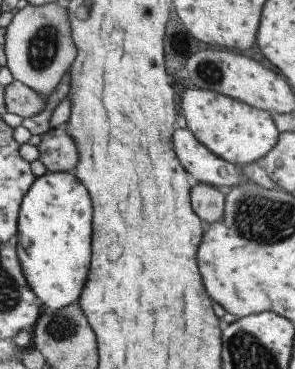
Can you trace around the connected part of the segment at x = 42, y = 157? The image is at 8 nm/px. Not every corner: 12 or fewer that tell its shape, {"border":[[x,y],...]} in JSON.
{"border":[[62,126],[37,145],[46,171],[71,172],[78,153]]}

